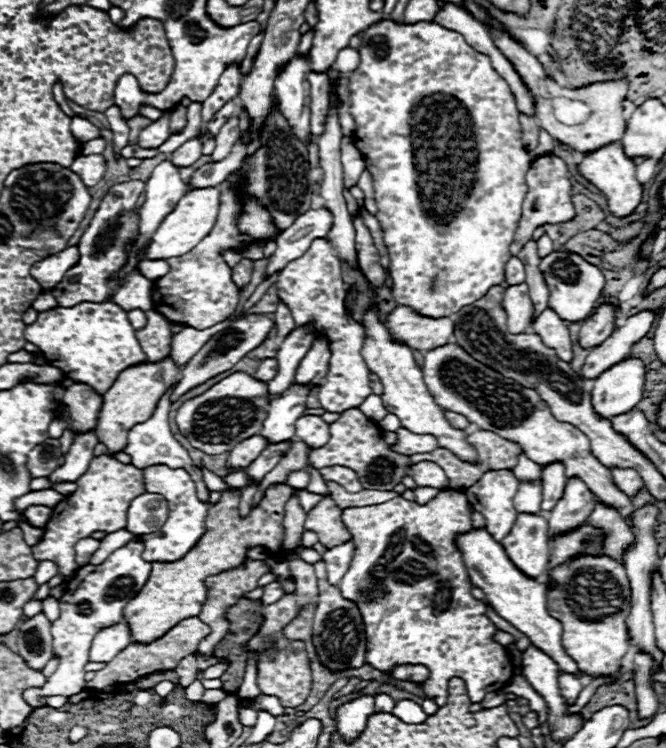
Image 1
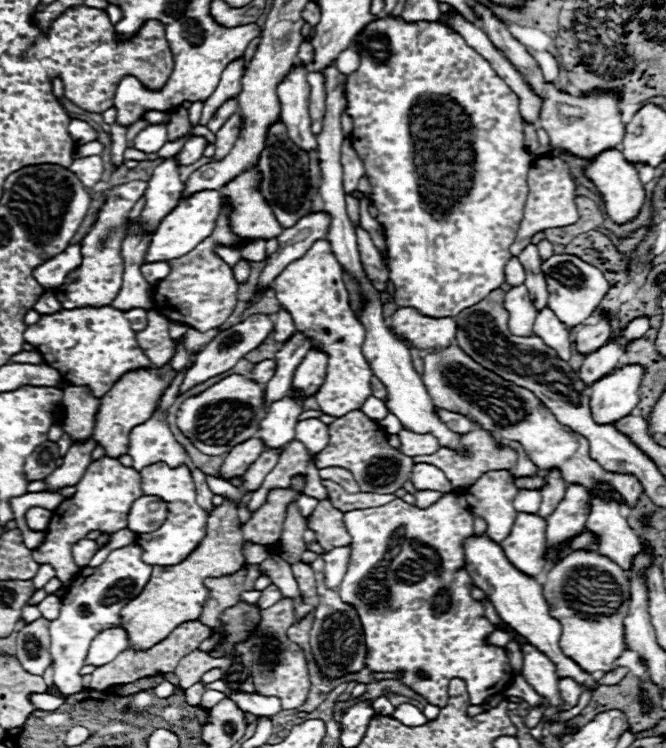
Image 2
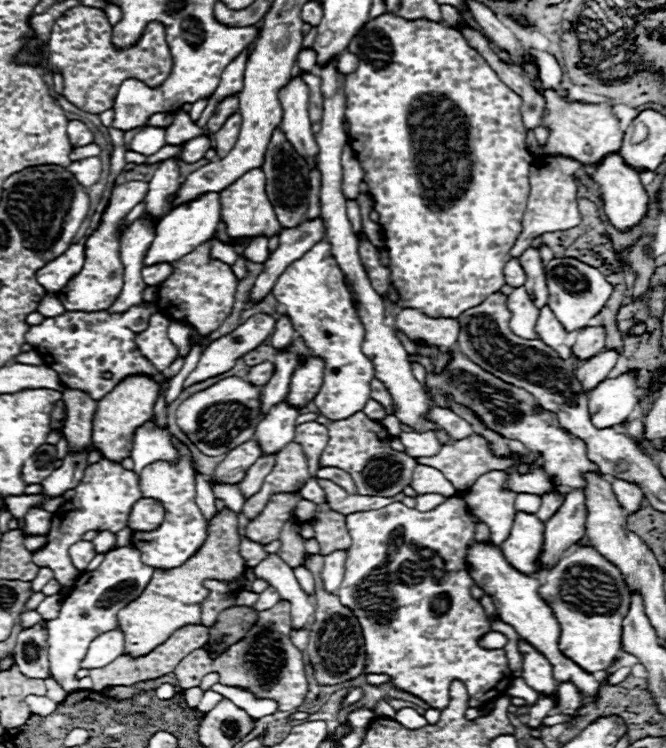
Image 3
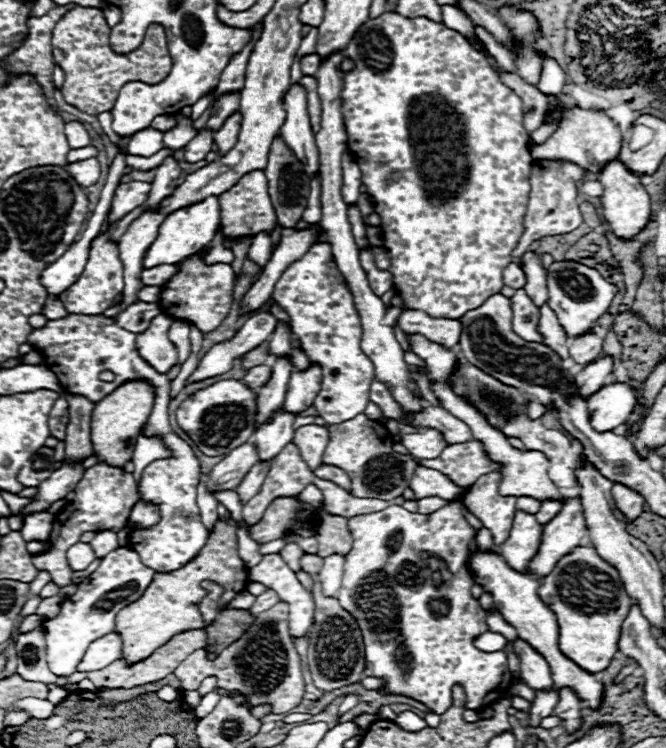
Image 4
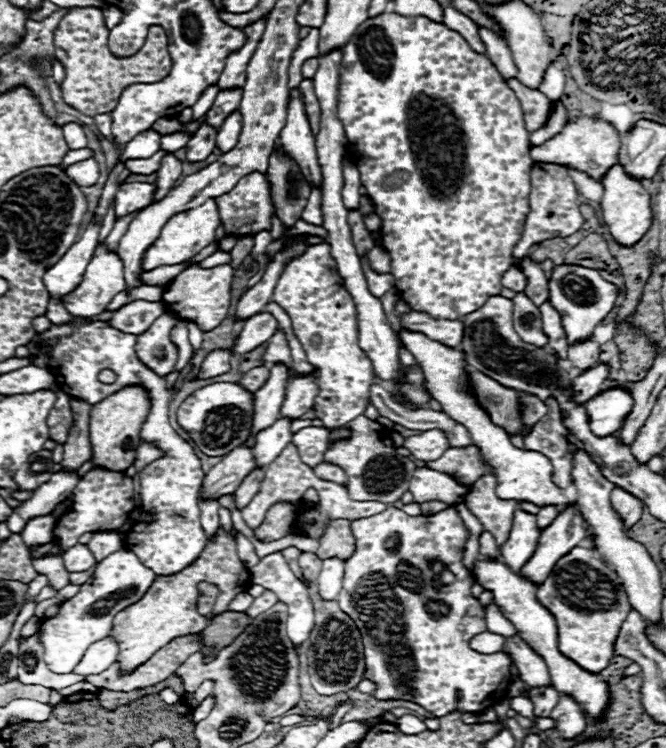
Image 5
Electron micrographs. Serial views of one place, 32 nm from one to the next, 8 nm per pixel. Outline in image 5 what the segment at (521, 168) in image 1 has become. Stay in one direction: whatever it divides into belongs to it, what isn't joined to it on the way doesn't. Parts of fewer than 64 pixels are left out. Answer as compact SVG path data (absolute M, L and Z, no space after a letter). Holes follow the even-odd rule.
M384 12L376 18L366 20L354 32L350 42L342 48L342 64L340 64L340 94L338 94L338 116L344 124L348 136L348 156L356 164L364 164L368 168L360 170L362 186L374 204L374 212L382 218L380 240L382 248L392 258L390 274L394 276L396 288L400 298L412 308L430 314L432 318L446 318L446 320L460 320L462 316L480 308L490 296L500 294L502 290L502 274L514 262L512 250L520 240L524 220L528 214L528 194L530 194L530 134L524 128L522 120L522 104L516 94L506 86L502 74L496 66L486 58L486 54L474 52L468 42L454 30L446 28L440 22L432 22L424 16L406 18L394 12ZM396 172L406 174L406 178L396 180Z

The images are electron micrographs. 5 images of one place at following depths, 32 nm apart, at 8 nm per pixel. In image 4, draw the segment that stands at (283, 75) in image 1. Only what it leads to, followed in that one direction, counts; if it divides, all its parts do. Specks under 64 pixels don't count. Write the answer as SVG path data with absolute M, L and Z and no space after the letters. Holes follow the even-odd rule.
M292 84L284 94L284 110L286 120L280 128L284 142L294 150L294 154L304 162L308 174L318 172L318 146L314 142L314 132L310 128L308 112L306 112L306 88L302 84Z

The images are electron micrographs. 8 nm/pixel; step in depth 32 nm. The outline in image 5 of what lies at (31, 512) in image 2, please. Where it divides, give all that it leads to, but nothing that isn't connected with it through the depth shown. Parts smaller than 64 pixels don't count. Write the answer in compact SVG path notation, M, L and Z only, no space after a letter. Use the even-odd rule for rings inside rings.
M36 516L28 520L28 524L22 530L22 540L26 546L30 544L48 544L52 542L52 530L54 530L54 516Z

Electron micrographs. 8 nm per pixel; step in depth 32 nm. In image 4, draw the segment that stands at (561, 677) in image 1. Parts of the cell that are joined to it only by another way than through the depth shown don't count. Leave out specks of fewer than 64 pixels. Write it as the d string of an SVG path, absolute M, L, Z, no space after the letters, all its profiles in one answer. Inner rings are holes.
M560 688L558 694L560 694L560 700L554 708L554 714L562 718L562 726L568 732L574 732L580 728L580 710L584 708L584 704L570 688Z

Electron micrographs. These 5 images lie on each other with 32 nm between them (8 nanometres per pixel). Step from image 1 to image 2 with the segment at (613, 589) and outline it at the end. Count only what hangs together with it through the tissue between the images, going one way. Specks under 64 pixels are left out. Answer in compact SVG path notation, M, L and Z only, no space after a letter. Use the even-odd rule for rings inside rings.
M572 552L558 562L544 584L550 614L562 624L560 646L584 672L612 672L616 660L626 652L624 618L630 610L630 584L626 572L596 552Z

